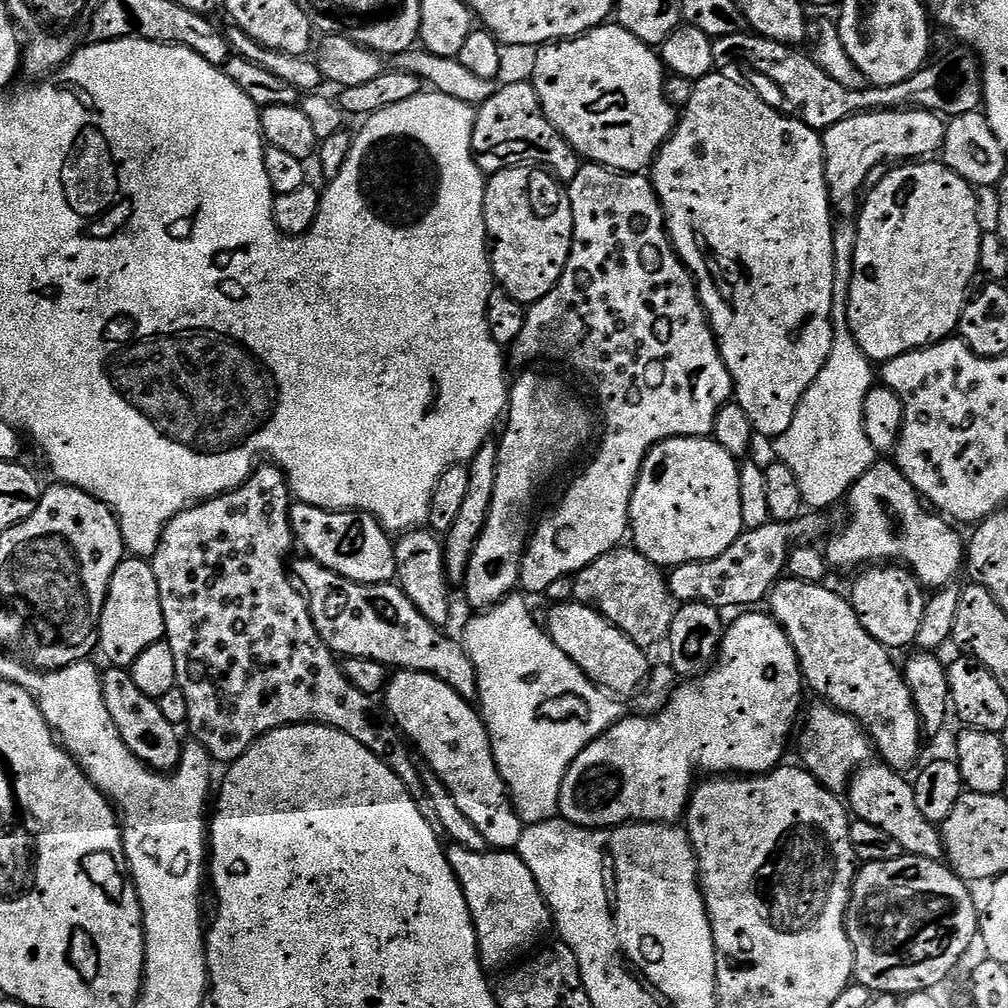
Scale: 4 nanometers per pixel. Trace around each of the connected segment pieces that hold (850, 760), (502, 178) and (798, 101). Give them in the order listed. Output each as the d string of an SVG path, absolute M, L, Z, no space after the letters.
M827 702L820 705L808 716L804 733L800 736L800 756L803 767L829 792L843 793L852 781L855 772L873 759L874 749L868 733L853 716L839 712Z
M521 166L493 172L484 185L484 221L488 231L492 275L495 283L525 306L554 290L566 270L572 249L572 211L561 181L540 166Z
M748 30L733 36L719 37L715 41L714 47L717 65L745 64L746 67L753 68L758 75L765 76L774 87L780 88L785 102L793 108L791 111L803 120L806 126L810 126L815 132L821 134L827 132L830 126L838 126L838 122L851 116L857 116L860 112L895 112L909 108L920 108L924 112L935 112L945 118L951 118L979 112L984 102L984 74L979 59L968 50L959 50L960 52L946 57L945 60L938 61L937 64L925 63L924 67L919 68L913 76L894 86L886 86L885 88L869 86L862 90L846 90L846 86L834 82L834 78L830 78L830 74L826 74L826 70L822 70L822 66L818 66L807 51L790 44L774 42L765 36L757 36Z

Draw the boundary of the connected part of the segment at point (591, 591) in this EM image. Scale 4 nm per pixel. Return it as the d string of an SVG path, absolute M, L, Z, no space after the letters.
M635 546L612 548L602 554L602 558L575 573L574 600L602 613L615 628L626 634L626 638L645 650L667 641L678 607L665 569L650 562L650 558L646 558L646 554L639 552Z

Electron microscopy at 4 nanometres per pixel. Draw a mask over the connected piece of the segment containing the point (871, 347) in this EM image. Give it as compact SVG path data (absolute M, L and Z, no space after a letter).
M904 162L893 167L896 168L893 172L886 173L876 185L875 183L871 185L872 193L870 188L867 195L863 197L862 207L855 221L856 249L854 250L854 274L848 295L848 325L858 346L862 346L862 350L873 362L893 360L907 352L917 352L919 348L929 348L939 340L949 339L959 329L960 315L970 299L968 287L971 286L972 279L978 276L982 227L980 228L980 204L976 201L977 189L967 184L958 174L954 174L954 170L950 170L942 162L928 163L932 162Z

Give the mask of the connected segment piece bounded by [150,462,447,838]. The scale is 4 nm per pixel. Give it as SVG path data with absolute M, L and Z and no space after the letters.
M264 462L257 467L247 482L235 488L233 492L223 492L221 496L215 496L213 500L202 500L191 508L185 508L166 525L164 532L160 535L160 545L156 547L150 563L154 570L154 578L158 582L158 594L162 602L166 643L170 646L170 650L174 650L176 687L182 690L182 694L186 694L188 703L187 731L192 731L191 739L202 745L212 755L213 761L231 762L242 754L246 754L246 750L250 750L250 746L264 737L267 732L273 732L291 724L327 724L329 728L342 730L346 734L350 734L350 738L354 738L354 742L362 742L362 746L366 746L366 750L370 750L378 759L386 762L386 766L390 766L390 770L394 770L394 774L398 774L398 778L402 778L406 790L414 798L418 811L422 813L422 818L426 818L426 822L430 825L430 830L434 830L436 836L447 837L446 829L442 826L442 821L438 818L437 811L434 810L426 787L422 784L421 765L412 761L413 749L406 743L405 737L390 719L387 711L381 705L379 708L373 697L362 694L348 681L341 661L330 651L328 644L322 642L322 638L314 626L312 611L308 609L307 595L301 591L297 581L290 575L290 564L287 564L287 560L292 548L294 549L294 537L288 511L291 510L293 503L292 489L288 487L288 477L284 475L284 471L271 462Z

